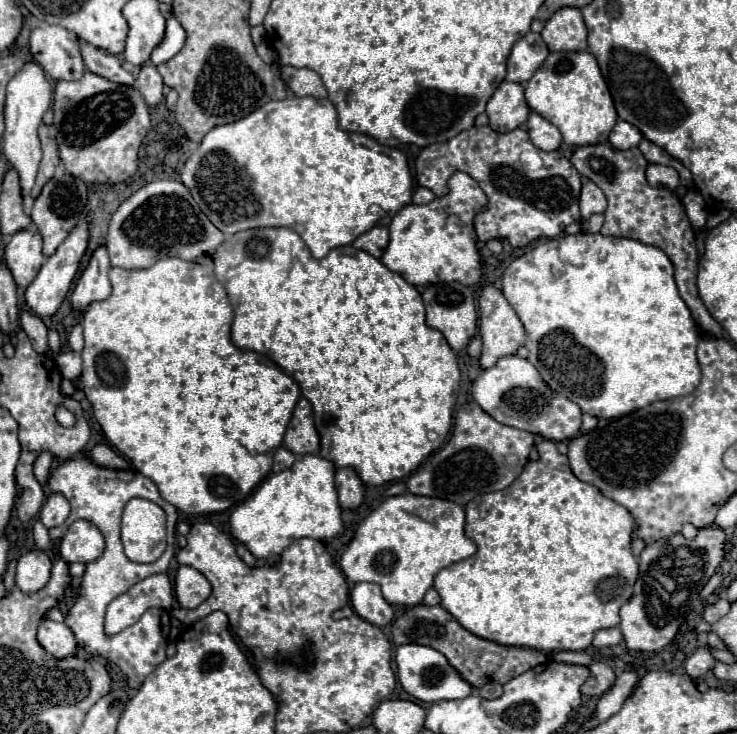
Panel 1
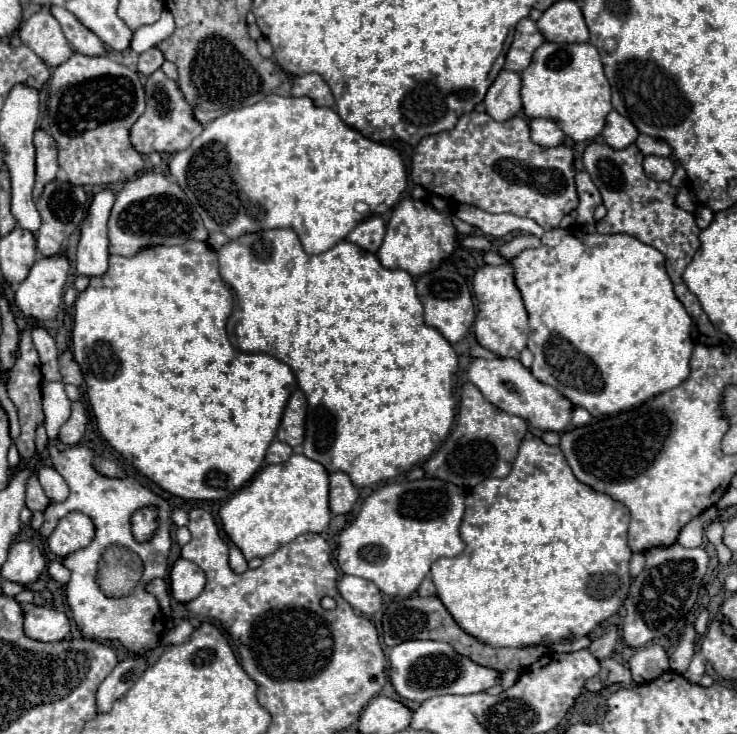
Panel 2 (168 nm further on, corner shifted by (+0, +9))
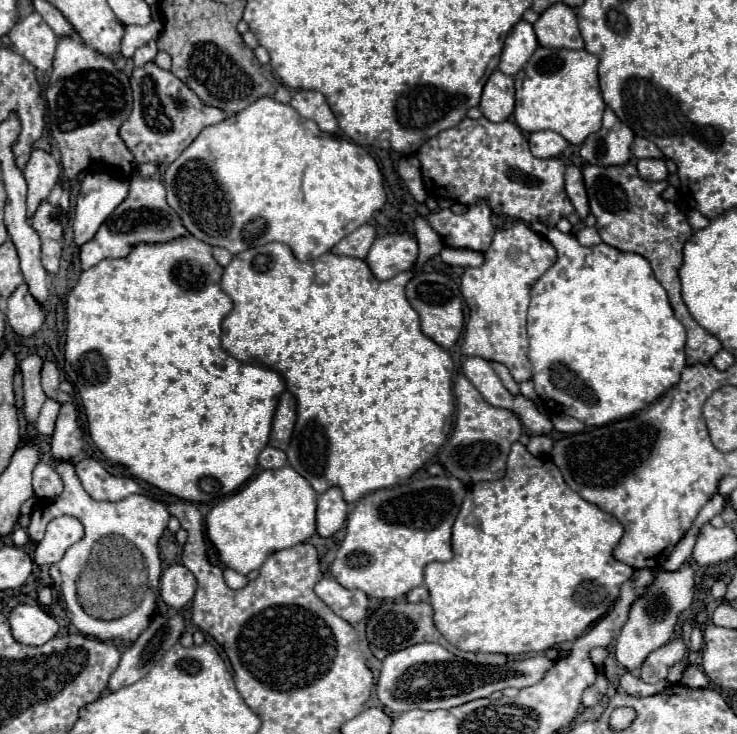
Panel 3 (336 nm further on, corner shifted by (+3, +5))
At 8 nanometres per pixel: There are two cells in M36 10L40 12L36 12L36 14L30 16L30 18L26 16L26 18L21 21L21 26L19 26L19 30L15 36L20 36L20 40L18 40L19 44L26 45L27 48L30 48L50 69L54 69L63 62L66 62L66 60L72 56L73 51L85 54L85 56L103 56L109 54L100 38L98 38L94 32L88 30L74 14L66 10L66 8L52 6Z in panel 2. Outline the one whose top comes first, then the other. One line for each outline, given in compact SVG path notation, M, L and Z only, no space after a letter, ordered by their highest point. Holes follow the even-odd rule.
M52 6L48 8L54 19L58 21L66 40L70 43L73 51L85 54L85 56L103 56L109 54L105 45L94 32L91 32L72 14L61 8L61 6Z
M48 8L36 9L34 16L26 16L21 21L21 26L15 36L20 36L19 44L26 45L36 56L54 69L58 65L66 62L73 54L62 27L54 19Z

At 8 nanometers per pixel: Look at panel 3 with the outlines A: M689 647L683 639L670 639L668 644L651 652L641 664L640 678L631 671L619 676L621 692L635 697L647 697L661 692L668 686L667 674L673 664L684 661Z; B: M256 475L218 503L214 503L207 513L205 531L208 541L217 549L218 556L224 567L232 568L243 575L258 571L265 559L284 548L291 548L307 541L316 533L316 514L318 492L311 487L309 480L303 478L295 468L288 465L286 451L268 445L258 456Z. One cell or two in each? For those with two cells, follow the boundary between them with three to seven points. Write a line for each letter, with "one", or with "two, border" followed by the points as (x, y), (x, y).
A: two, border (639, 678), (647, 683), (665, 680)
B: two, border (287, 465), (276, 468), (261, 468), (259, 470)

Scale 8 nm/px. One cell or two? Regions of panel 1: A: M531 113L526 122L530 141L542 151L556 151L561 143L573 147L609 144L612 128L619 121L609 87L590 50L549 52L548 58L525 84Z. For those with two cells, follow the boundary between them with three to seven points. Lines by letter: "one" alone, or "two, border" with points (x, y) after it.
A: two, border (531, 111), (534, 110), (547, 118), (560, 133), (563, 142)

